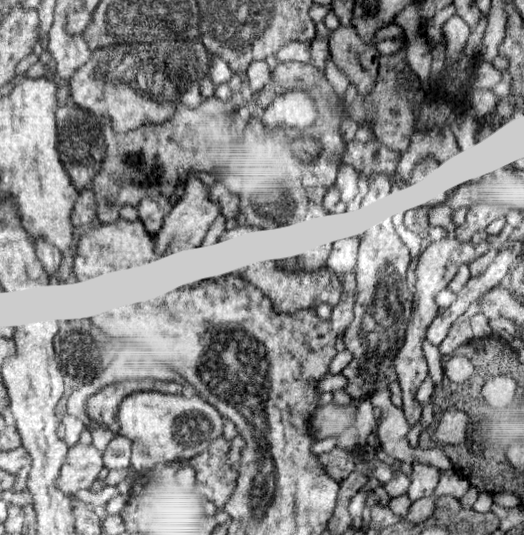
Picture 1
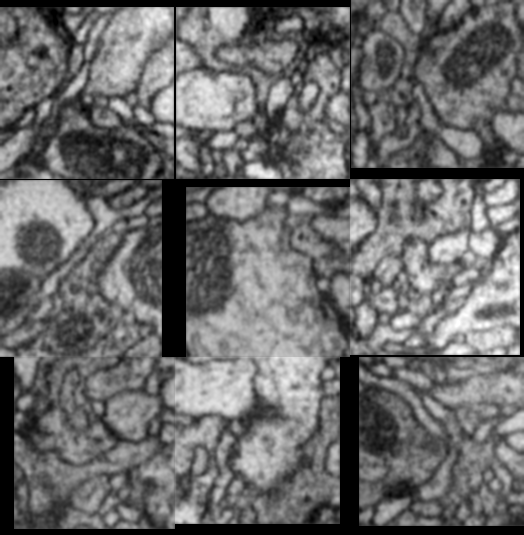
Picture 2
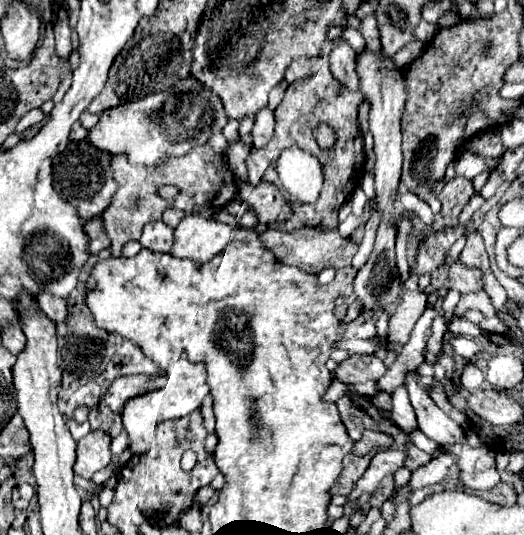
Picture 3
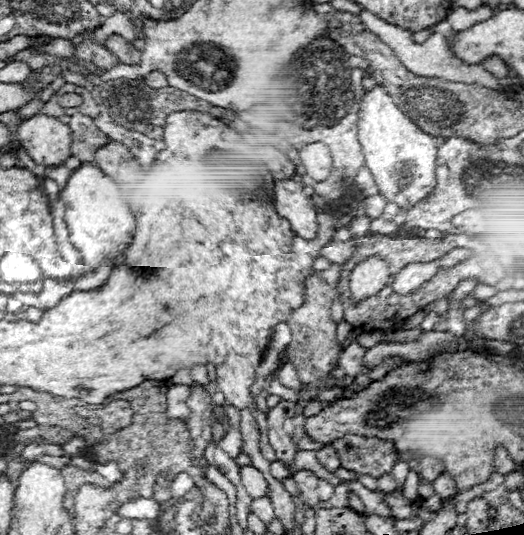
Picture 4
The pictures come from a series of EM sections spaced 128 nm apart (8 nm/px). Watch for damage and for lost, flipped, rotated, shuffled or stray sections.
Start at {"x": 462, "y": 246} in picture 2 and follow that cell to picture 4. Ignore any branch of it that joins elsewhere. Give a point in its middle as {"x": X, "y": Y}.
{"x": 326, "y": 457}

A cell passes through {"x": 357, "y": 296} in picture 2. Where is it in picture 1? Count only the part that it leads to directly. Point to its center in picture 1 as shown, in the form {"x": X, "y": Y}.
{"x": 287, "y": 294}

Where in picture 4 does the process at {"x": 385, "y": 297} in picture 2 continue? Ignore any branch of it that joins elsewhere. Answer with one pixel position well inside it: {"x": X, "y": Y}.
{"x": 284, "y": 450}

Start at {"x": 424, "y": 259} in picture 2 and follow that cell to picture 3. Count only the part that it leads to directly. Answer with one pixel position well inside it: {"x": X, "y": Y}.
{"x": 452, "y": 93}

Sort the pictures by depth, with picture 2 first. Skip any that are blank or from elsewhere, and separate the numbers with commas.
2, 4, 3, 1

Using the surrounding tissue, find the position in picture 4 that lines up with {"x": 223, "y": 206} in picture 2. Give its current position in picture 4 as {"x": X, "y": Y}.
{"x": 301, "y": 206}

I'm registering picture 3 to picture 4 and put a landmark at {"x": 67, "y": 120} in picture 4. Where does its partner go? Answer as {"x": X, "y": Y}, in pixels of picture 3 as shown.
{"x": 90, "y": 422}

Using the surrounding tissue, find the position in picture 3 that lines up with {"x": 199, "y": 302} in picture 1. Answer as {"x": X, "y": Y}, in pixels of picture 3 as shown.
{"x": 189, "y": 303}

